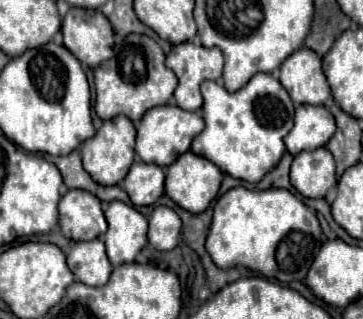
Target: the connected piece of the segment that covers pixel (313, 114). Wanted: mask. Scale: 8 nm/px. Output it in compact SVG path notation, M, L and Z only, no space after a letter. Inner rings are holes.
M298 106L294 128L284 138L286 150L296 156L302 150L316 150L334 134L334 116L324 106Z

